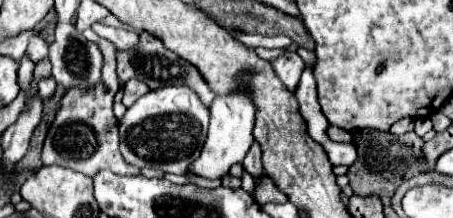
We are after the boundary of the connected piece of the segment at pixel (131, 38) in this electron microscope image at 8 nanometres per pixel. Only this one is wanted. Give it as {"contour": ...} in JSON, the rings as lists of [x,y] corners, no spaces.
{"contour":[[[94,23],[92,31],[104,39],[108,39],[110,43],[114,43],[118,49],[126,51],[138,45],[138,35],[132,29],[116,29],[116,27],[108,27],[104,23]]]}

